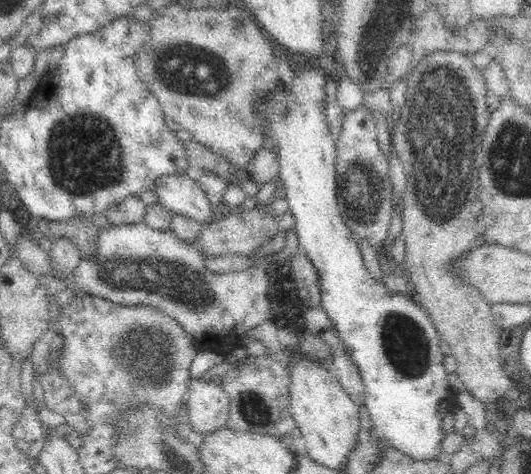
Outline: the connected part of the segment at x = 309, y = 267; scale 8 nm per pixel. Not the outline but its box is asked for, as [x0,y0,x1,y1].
[288,250,323,310]

